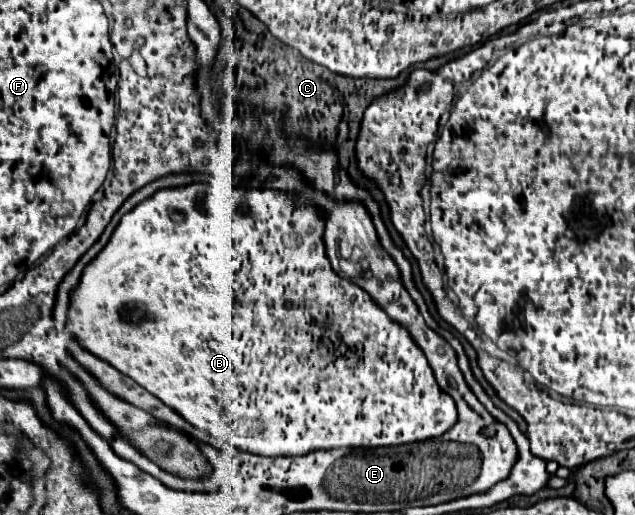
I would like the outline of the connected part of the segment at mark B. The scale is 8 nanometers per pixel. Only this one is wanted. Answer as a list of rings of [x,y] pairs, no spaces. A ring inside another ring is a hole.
[[[199,182],[195,184],[195,192],[187,196],[187,188],[161,188],[141,204],[137,204],[115,228],[111,240],[107,246],[85,266],[83,276],[77,284],[77,288],[69,294],[69,310],[67,310],[67,332],[73,334],[73,338],[91,352],[93,356],[109,362],[113,368],[123,372],[135,382],[141,382],[141,386],[151,392],[157,398],[163,398],[163,404],[173,408],[179,416],[183,416],[187,422],[191,422],[195,428],[209,432],[213,438],[225,440],[231,446],[251,452],[257,456],[301,456],[315,450],[333,450],[333,448],[379,448],[379,446],[399,446],[399,444],[411,444],[427,438],[435,438],[445,434],[457,424],[457,406],[455,400],[443,392],[433,376],[433,370],[423,356],[423,350],[415,344],[409,330],[395,322],[363,288],[359,288],[355,282],[341,278],[327,258],[325,248],[325,226],[327,226],[327,212],[311,202],[301,202],[299,192],[283,192],[277,188],[245,188],[239,186],[237,194],[233,196],[231,204],[221,208],[221,204],[205,204],[199,208]],[[325,314],[333,316],[335,330],[343,334],[345,342],[351,348],[357,348],[361,352],[363,348],[363,360],[351,356],[345,352],[345,348],[339,348],[335,352],[333,362],[327,362],[321,358],[317,350],[317,340],[325,338],[327,342],[335,342],[335,336],[321,334],[315,326],[311,326],[311,320],[319,320]]]

